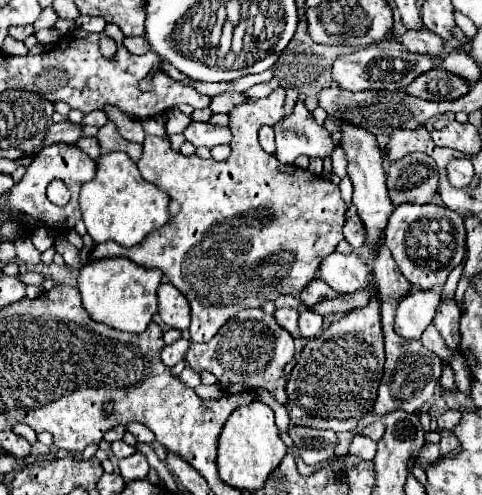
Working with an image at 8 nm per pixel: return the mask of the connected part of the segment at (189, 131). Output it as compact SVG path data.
M192 121L184 129L184 137L194 147L204 145L208 149L212 149L214 145L228 145L232 141L232 133L228 127L218 127L212 123L196 123L196 121Z

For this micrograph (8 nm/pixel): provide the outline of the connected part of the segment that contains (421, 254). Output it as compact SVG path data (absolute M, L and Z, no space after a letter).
M434 203L396 207L384 229L384 239L398 269L416 289L444 285L448 273L462 263L466 253L464 219L456 211Z

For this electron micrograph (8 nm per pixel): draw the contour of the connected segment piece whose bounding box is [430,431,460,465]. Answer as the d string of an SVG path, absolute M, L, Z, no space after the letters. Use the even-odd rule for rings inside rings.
M440 431L440 435L442 435L442 439L440 439L440 443L438 443L438 445L440 445L440 457L438 457L434 463L430 463L430 465L436 465L442 457L460 451L460 441L458 441L458 437L456 437L452 431Z

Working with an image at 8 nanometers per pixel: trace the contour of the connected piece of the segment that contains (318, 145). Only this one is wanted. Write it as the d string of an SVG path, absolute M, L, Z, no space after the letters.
M304 103L302 109L294 109L292 115L284 117L278 125L274 125L274 131L276 159L286 165L292 165L298 155L326 159L336 147L330 131L314 119Z

